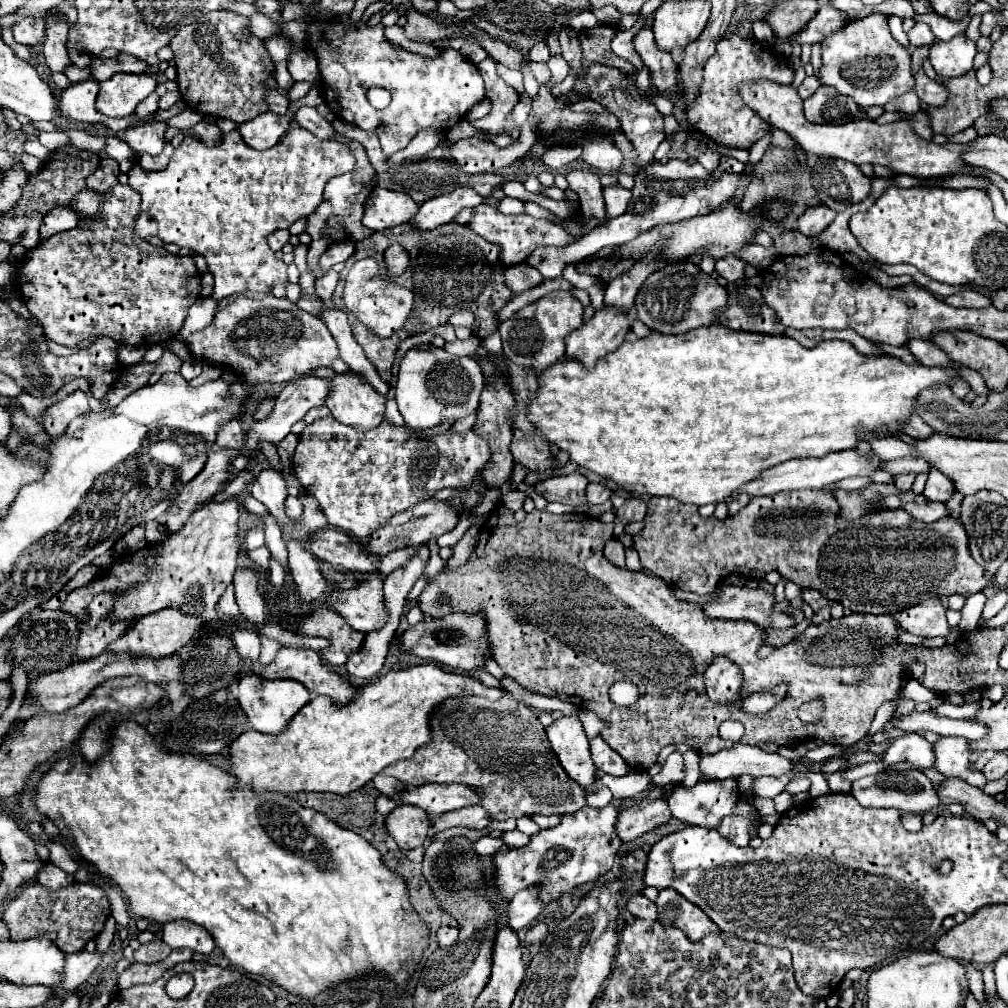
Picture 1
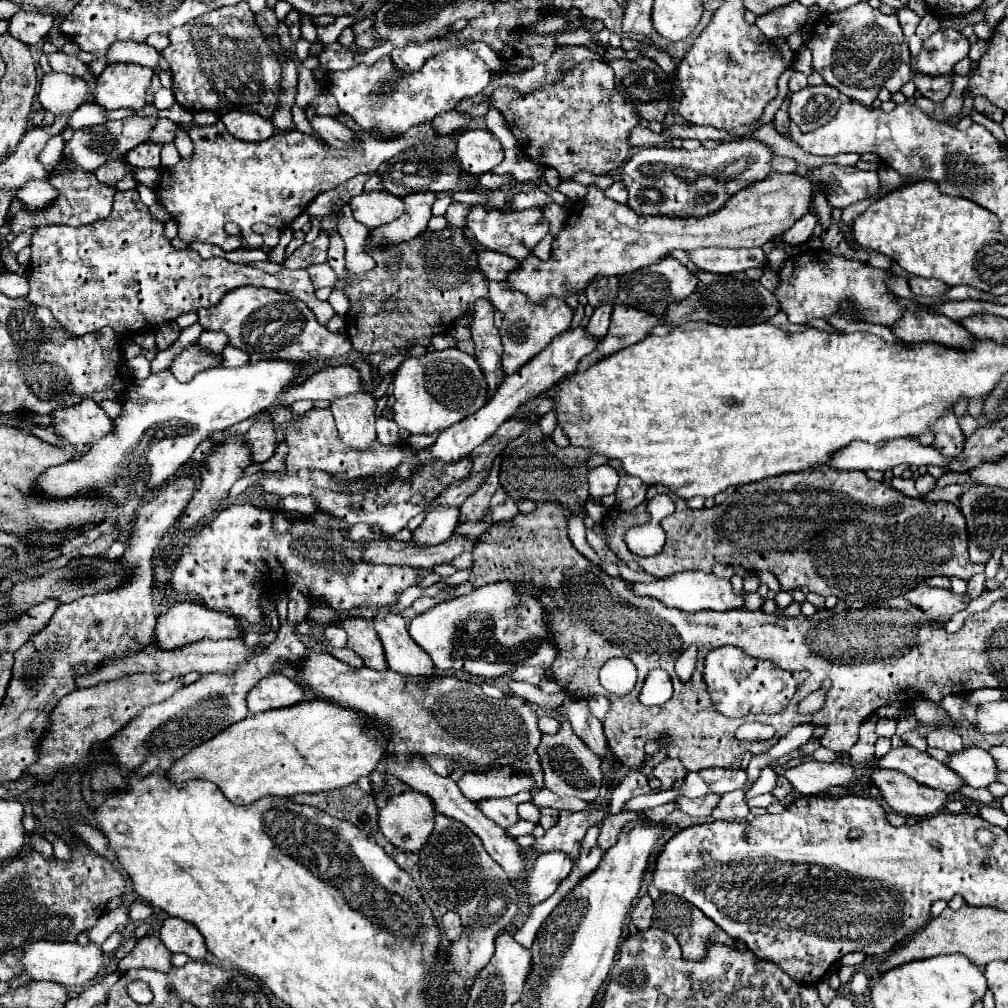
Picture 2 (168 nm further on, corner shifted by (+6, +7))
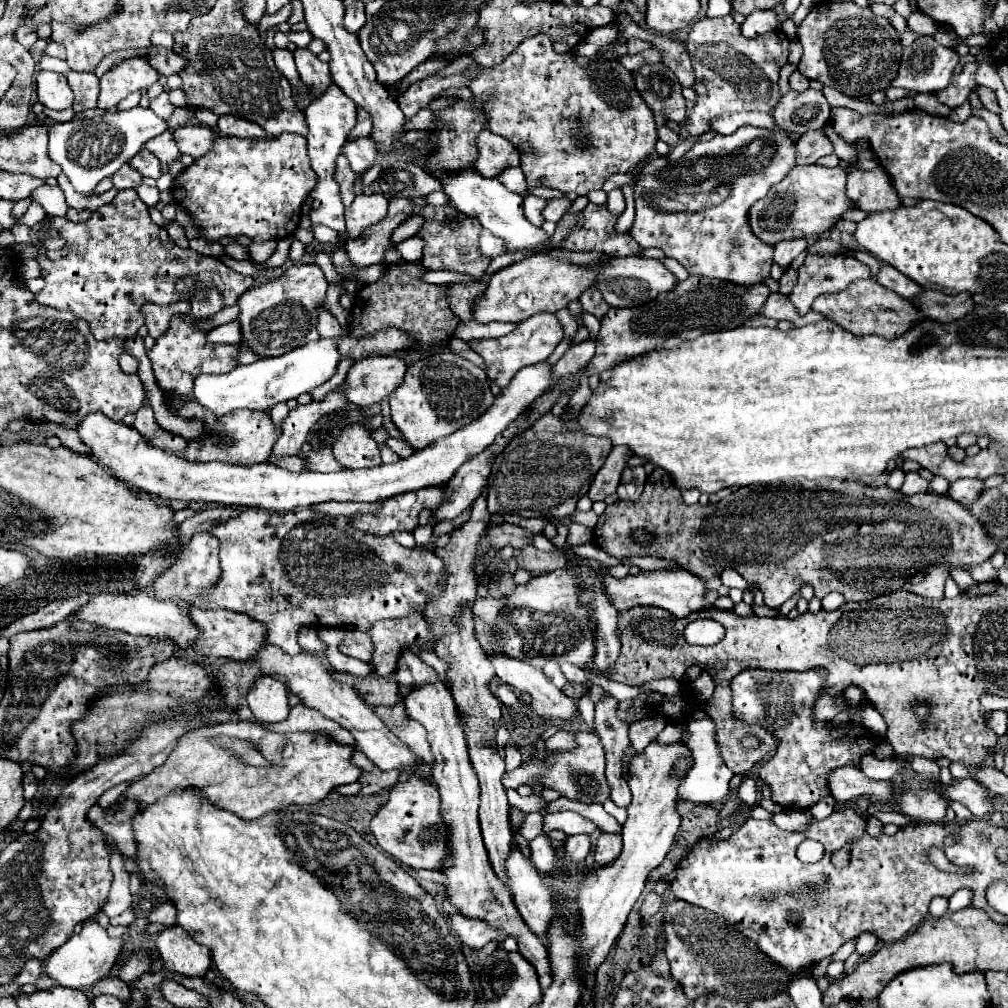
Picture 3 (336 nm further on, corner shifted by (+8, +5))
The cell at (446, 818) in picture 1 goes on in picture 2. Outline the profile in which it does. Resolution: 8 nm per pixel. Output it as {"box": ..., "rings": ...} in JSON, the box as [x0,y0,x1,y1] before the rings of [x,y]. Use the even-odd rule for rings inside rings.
{"box":[478,792,532,828],"rings":[[[520,792],[514,796],[506,796],[506,798],[488,798],[484,802],[478,804],[478,808],[482,810],[482,814],[490,820],[494,820],[498,826],[506,828],[512,826],[514,822],[518,822],[518,814],[516,814],[516,806],[520,802],[528,802],[532,796],[530,792]]]}

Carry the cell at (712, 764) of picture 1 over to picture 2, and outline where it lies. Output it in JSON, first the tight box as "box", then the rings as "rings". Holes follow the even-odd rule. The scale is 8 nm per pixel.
{"box":[780,760,856,796],"rings":[[[804,760],[798,766],[786,768],[780,772],[802,796],[826,792],[830,786],[850,786],[856,782],[854,768],[840,762],[818,762]]]}

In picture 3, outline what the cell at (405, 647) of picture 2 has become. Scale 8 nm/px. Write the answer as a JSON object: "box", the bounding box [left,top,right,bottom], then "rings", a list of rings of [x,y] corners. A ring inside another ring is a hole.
{"box":[394,650,552,990],"rings":[[[406,650],[398,660],[398,674],[394,674],[398,684],[412,686],[414,690],[404,698],[406,712],[412,720],[418,720],[426,732],[428,742],[434,754],[432,778],[440,790],[442,798],[442,818],[450,832],[450,858],[446,860],[446,868],[442,870],[448,878],[446,898],[460,910],[462,916],[468,918],[484,918],[492,928],[502,928],[516,938],[520,944],[520,954],[536,968],[540,978],[540,988],[546,990],[552,984],[552,966],[548,958],[546,946],[526,928],[522,916],[514,908],[514,900],[504,886],[502,880],[490,868],[490,860],[486,856],[486,848],[480,834],[478,824],[478,778],[468,760],[468,746],[464,738],[464,730],[460,726],[460,718],[456,714],[456,704],[450,694],[446,682],[442,682],[434,670],[424,664],[416,654]]]}

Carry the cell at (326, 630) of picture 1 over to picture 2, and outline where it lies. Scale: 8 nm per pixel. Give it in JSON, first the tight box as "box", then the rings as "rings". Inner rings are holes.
{"box":[338,618,386,670],"rings":[[[340,618],[338,626],[346,630],[348,642],[346,648],[354,650],[368,668],[372,670],[384,670],[386,658],[382,650],[382,642],[374,632],[372,620],[368,618]]]}

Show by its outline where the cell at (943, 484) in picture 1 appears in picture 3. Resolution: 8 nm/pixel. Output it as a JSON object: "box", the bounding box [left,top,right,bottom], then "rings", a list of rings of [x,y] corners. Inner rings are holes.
{"box":[900,472,928,496],"rings":[[[906,472],[904,484],[900,486],[900,492],[910,496],[910,494],[918,494],[918,492],[928,492],[928,480],[924,480],[918,472]]]}

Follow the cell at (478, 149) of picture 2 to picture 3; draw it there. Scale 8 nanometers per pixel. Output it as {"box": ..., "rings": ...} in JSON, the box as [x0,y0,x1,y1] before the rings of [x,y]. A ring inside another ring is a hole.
{"box":[474,130,520,178],"rings":[[[490,130],[482,132],[482,136],[478,136],[478,160],[474,170],[484,178],[496,178],[512,166],[520,166],[520,150]]]}

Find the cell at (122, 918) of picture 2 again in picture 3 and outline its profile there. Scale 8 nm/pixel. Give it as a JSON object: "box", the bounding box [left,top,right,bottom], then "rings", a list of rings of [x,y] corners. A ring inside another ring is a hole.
{"box":[102,834,134,918],"rings":[[[102,834],[104,842],[108,844],[110,848],[110,868],[112,868],[112,874],[114,874],[114,880],[112,880],[112,888],[110,888],[110,894],[108,894],[108,900],[104,904],[104,912],[114,918],[118,916],[120,912],[124,912],[122,908],[132,908],[134,906],[134,900],[130,896],[130,890],[128,890],[128,882],[130,882],[130,874],[126,872],[124,868],[124,858],[122,854],[116,850],[112,838],[108,834]]]}

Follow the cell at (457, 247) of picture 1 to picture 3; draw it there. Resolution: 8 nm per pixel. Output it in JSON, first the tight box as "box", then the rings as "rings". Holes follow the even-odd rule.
{"box":[348,264,454,340],"rings":[[[406,264],[390,266],[376,284],[362,286],[356,292],[354,306],[350,310],[348,330],[354,338],[370,336],[378,330],[386,328],[402,328],[404,332],[418,332],[422,340],[446,340],[448,336],[448,322],[454,314],[448,310],[446,302],[446,288],[436,284],[420,282],[420,276],[426,270],[422,264]]]}

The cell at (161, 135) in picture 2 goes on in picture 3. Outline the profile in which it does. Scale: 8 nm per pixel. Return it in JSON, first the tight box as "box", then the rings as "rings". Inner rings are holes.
{"box":[174,124,216,158],"rings":[[[190,124],[174,130],[174,140],[178,142],[178,150],[182,154],[190,154],[192,158],[202,158],[214,144],[216,132],[208,126]]]}

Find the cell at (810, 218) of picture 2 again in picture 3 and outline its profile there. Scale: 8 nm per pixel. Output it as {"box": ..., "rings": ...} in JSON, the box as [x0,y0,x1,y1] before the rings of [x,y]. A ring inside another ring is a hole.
{"box":[774,240,808,270],"rings":[[[786,240],[786,242],[780,242],[778,246],[774,246],[774,264],[778,264],[782,270],[790,268],[792,260],[804,252],[808,246],[806,240]]]}

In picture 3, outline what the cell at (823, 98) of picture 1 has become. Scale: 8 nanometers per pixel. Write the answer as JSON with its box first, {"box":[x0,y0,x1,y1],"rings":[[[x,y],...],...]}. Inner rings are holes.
{"box":[772,90,830,134],"rings":[[[818,90],[786,92],[772,112],[776,124],[788,132],[804,134],[808,130],[822,128],[830,118],[830,104]]]}

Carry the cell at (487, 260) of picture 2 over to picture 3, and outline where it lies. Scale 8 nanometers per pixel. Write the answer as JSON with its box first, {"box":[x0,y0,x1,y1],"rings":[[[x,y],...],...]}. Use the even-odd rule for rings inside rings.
{"box":[414,206,488,278],"rings":[[[424,206],[420,210],[420,216],[424,216],[422,228],[414,236],[422,238],[424,244],[424,268],[426,270],[454,270],[460,274],[470,274],[474,278],[482,278],[488,268],[488,258],[480,254],[478,250],[478,232],[470,232],[472,228],[480,228],[478,220],[468,220],[468,216],[462,218],[462,228],[458,232],[450,232],[448,228],[442,228],[442,220],[446,216],[460,216],[460,212],[452,206]]]}

